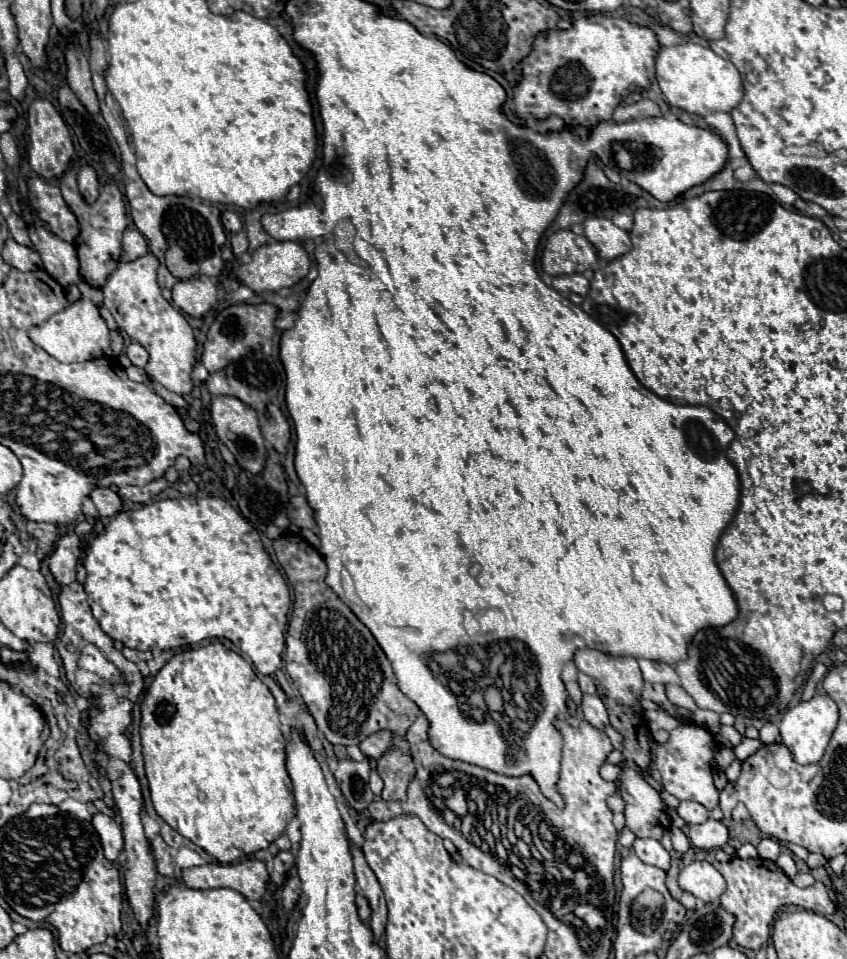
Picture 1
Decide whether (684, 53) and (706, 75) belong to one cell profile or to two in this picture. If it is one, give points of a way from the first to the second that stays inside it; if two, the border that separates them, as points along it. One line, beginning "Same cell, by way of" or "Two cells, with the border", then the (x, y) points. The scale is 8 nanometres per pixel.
Same cell, by way of (692, 67)

